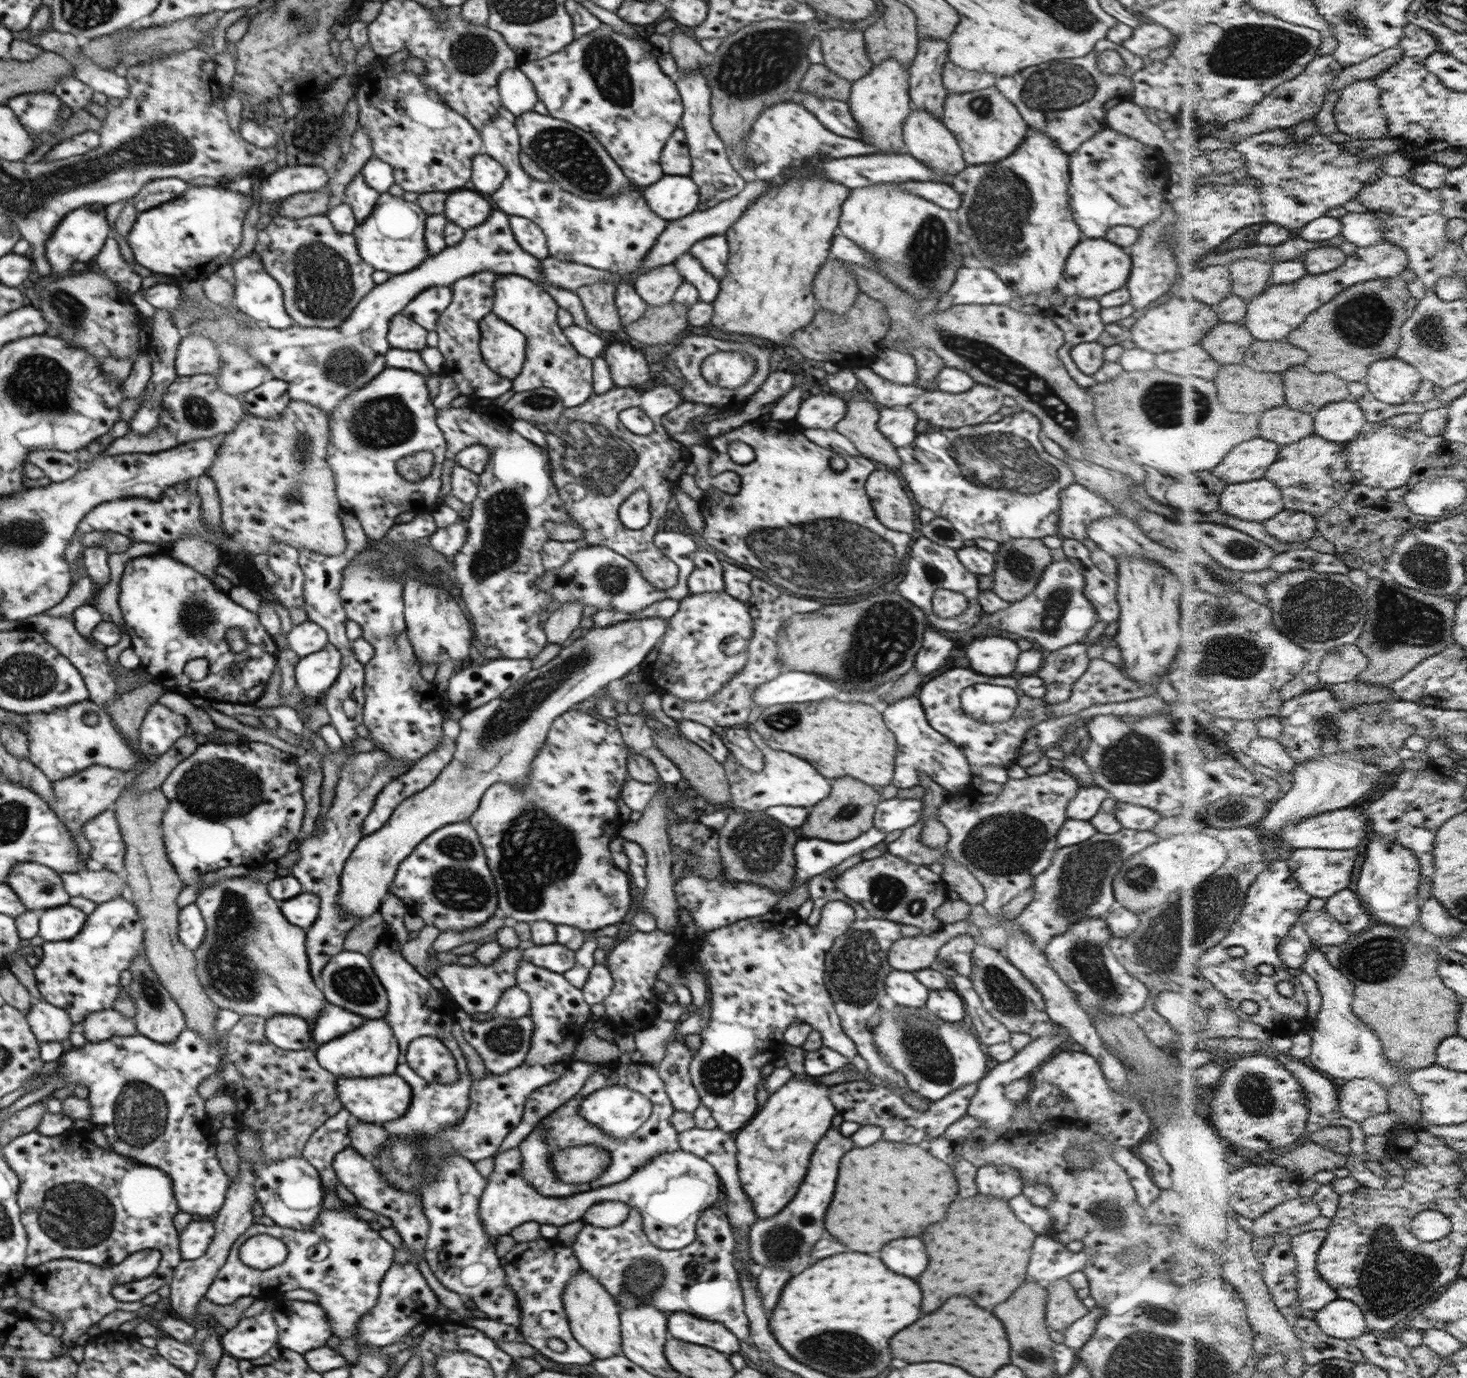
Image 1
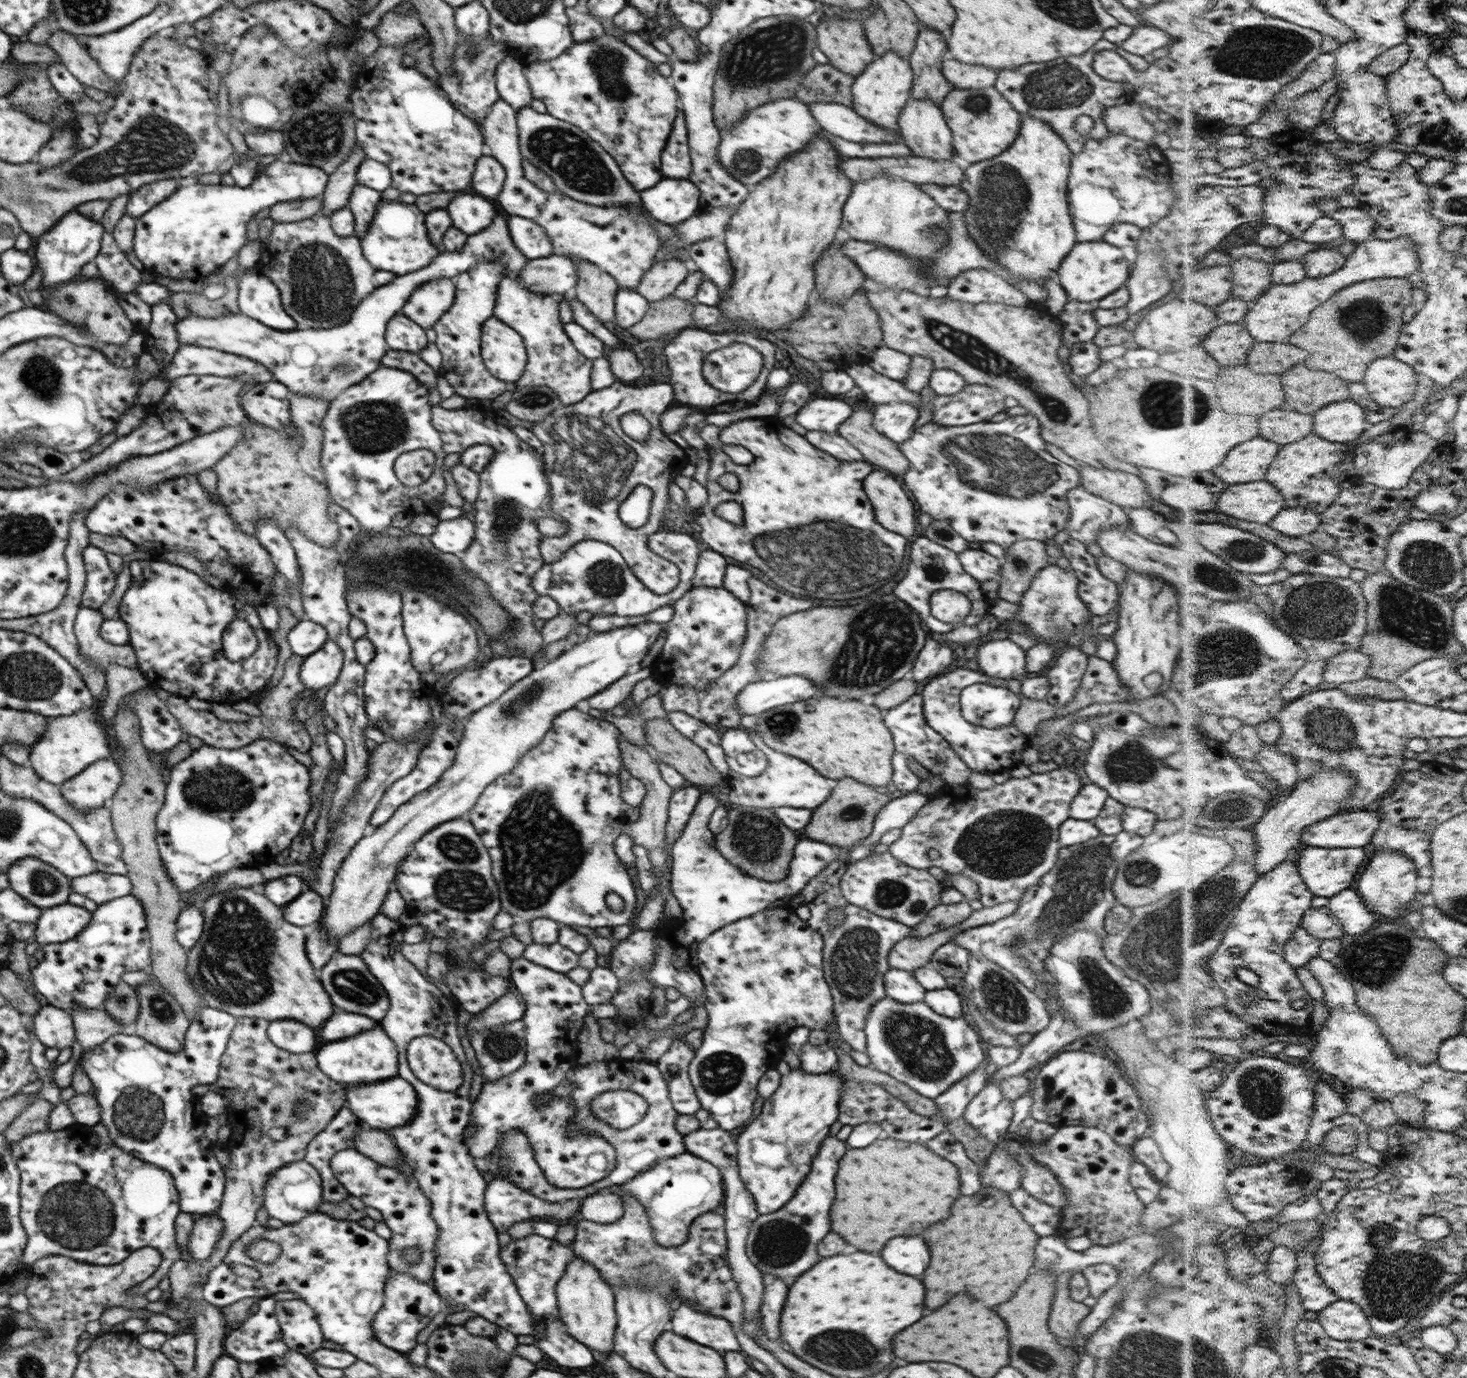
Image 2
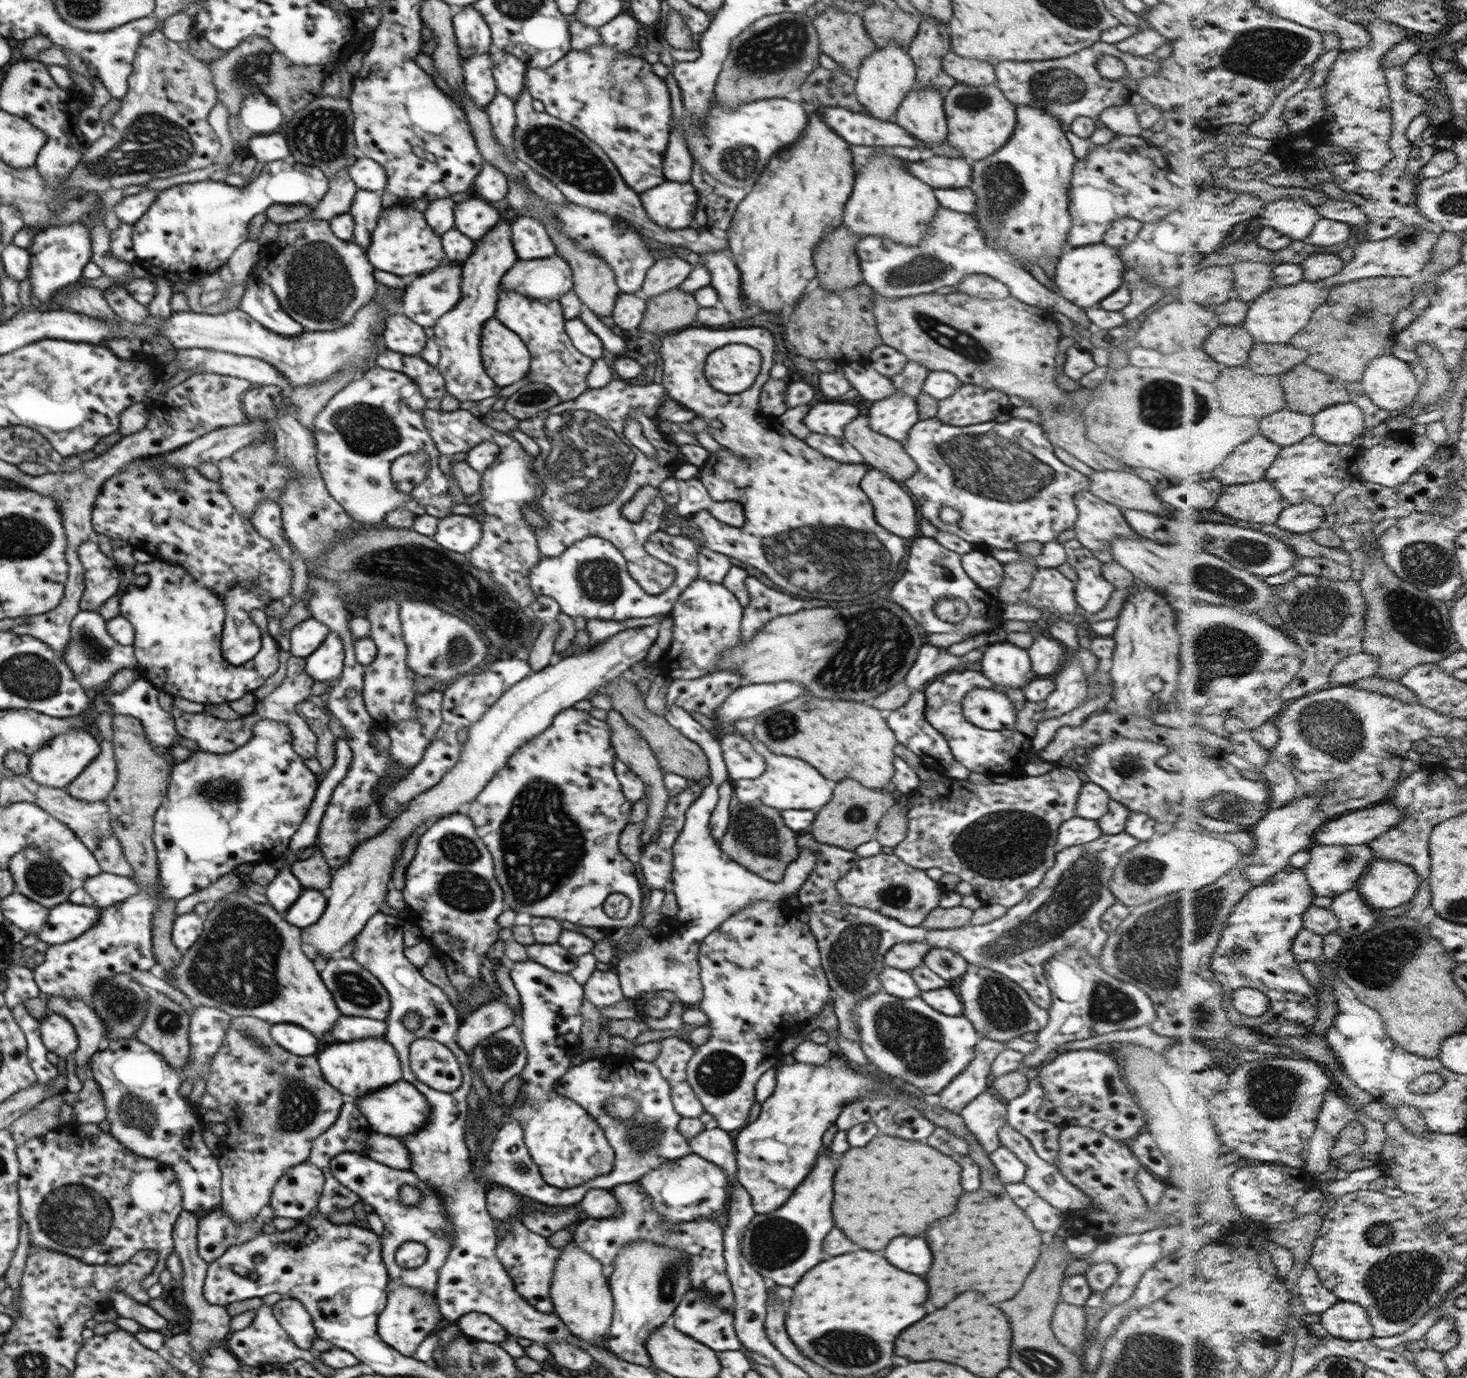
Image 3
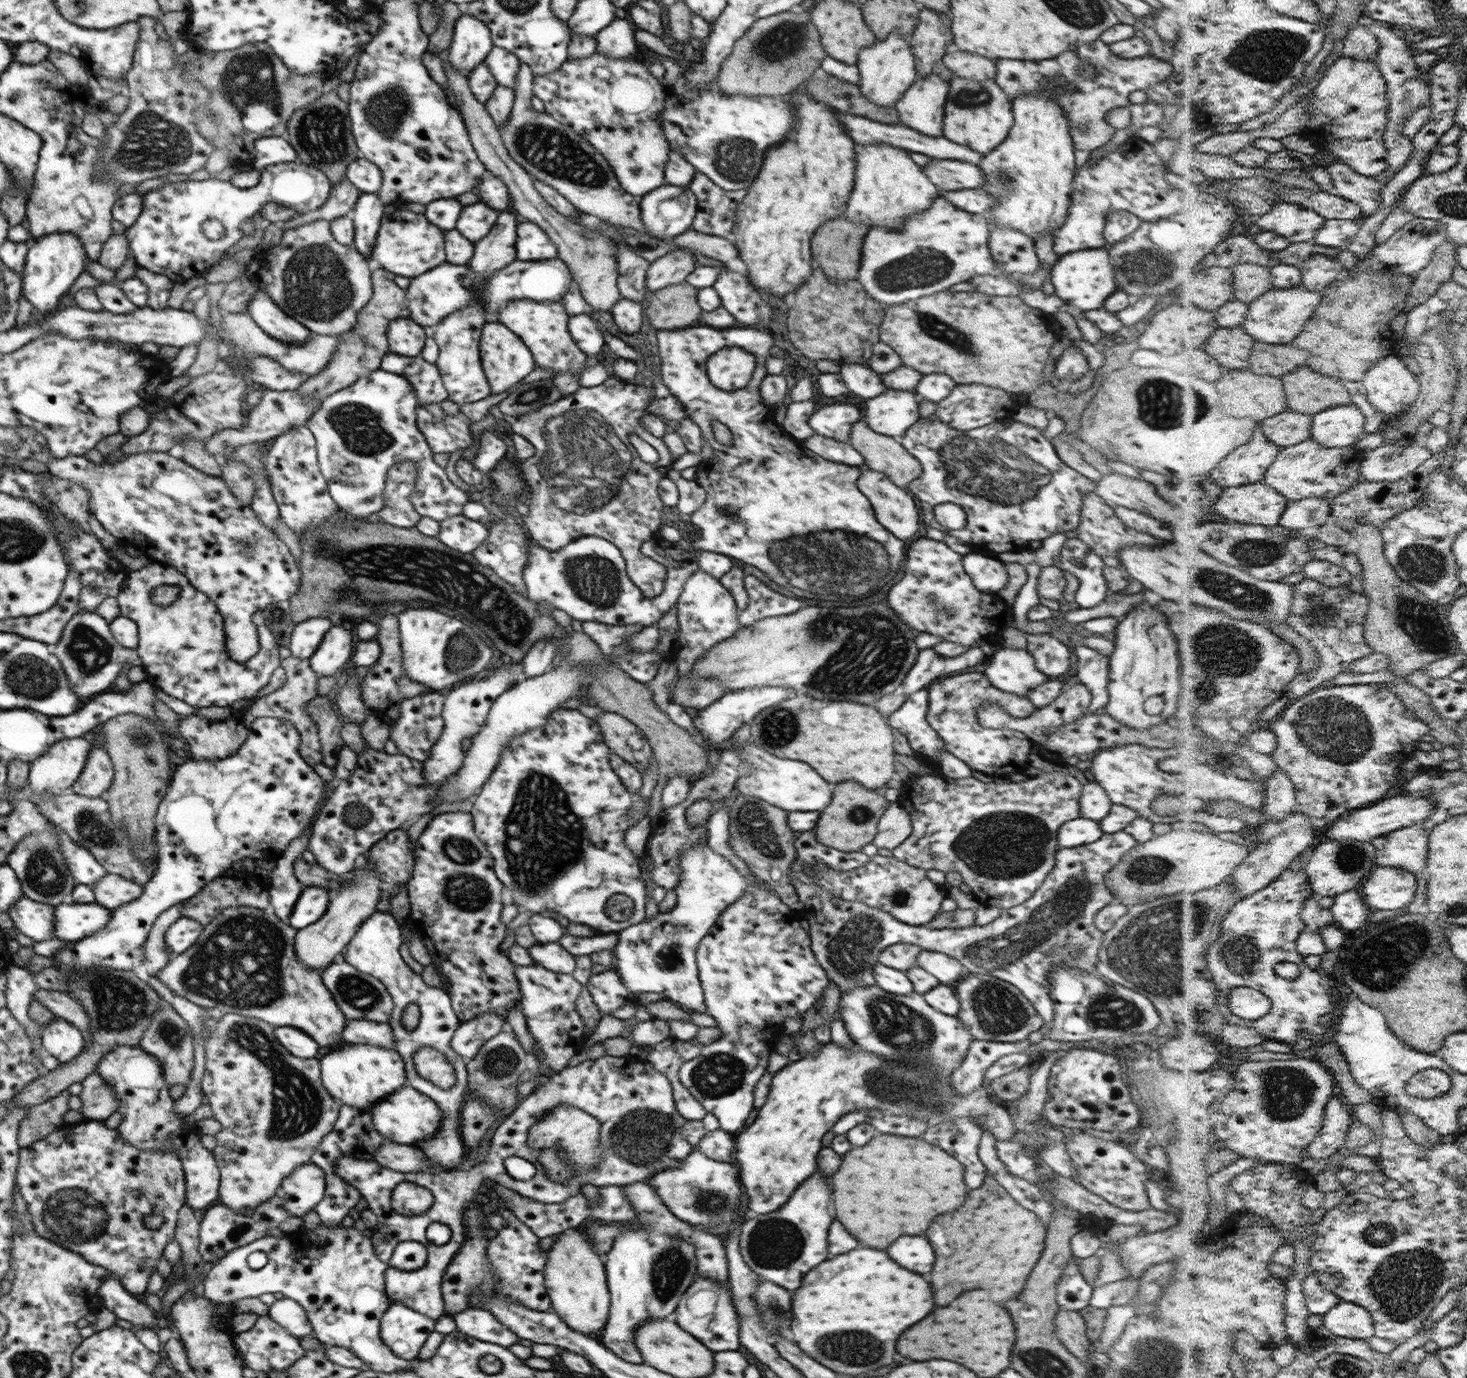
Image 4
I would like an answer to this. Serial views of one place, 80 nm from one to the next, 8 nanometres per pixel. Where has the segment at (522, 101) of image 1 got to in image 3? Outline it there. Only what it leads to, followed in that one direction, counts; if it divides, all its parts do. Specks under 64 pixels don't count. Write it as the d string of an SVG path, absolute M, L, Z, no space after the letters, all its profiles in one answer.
M491 49L491 63L493 63L492 77L496 89L511 100L515 100L522 91L525 66L511 54L502 50Z

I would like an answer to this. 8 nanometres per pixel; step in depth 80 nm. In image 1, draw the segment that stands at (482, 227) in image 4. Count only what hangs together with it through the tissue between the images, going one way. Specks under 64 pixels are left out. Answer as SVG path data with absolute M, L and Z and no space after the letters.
M470 187L447 192L444 212L448 222L464 231L481 224L492 210L488 197Z

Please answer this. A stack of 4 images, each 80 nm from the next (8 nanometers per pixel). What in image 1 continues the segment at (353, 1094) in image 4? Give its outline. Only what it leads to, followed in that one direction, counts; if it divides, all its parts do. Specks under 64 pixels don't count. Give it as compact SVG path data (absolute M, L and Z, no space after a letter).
M366 1019L349 1033L318 1045L314 1051L316 1061L323 1070L345 1078L371 1078L380 1074L393 1074L398 1057L398 1044L389 1025L381 1019Z

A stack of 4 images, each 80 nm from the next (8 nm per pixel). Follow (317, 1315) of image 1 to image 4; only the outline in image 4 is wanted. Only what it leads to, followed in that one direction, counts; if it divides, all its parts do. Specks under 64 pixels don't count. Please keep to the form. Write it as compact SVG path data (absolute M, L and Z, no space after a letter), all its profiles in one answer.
M285 1297L277 1299L265 1310L266 1315L273 1322L276 1322L297 1340L311 1334L312 1328L306 1312L294 1300Z

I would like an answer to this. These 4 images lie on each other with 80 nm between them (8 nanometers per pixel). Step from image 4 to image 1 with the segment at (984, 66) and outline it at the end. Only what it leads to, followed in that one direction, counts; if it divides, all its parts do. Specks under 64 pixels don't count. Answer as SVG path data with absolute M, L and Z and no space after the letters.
M946 61L942 68L942 83L948 94L961 94L973 92L994 86L997 78L993 74L977 74L971 70L961 70Z

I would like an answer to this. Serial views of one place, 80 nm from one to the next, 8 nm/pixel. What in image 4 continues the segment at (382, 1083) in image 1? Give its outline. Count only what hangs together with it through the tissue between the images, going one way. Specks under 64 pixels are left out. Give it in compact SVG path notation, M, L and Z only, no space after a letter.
M404 1083L399 1089L394 1090L376 1104L369 1108L373 1128L384 1139L399 1144L412 1145L427 1138L431 1138L440 1126L442 1112L434 1102L424 1094L417 1092L413 1087Z

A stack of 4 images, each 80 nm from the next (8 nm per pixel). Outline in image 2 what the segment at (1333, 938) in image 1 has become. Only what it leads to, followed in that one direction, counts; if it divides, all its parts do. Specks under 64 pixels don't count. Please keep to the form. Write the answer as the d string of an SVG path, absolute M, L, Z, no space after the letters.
M1328 906L1313 908L1305 914L1302 926L1314 937L1321 940L1341 939L1346 933L1341 920L1330 910Z

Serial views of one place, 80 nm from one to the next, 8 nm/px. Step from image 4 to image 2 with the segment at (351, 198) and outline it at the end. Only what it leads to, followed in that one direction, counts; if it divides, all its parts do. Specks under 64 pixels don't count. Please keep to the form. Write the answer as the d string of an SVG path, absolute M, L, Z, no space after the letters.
M358 144L350 152L350 155L331 173L321 194L319 213L328 217L332 212L346 207L347 200L355 186L355 171L360 162L365 158L362 148Z

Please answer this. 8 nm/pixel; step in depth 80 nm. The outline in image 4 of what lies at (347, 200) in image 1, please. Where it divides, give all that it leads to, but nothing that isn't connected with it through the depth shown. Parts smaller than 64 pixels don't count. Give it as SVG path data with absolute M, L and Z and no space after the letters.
M361 192L349 212L349 217L354 226L351 245L367 260L373 250L380 218L383 215L382 202L377 199L376 193L369 192Z

